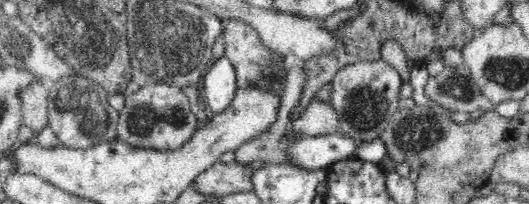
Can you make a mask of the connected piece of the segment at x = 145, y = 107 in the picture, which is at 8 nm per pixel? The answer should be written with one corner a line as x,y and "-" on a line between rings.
153,83
128,96
124,108
118,112
116,138
130,145
170,151
180,148
190,140
198,128
196,117
192,113
188,97
183,86
177,83

